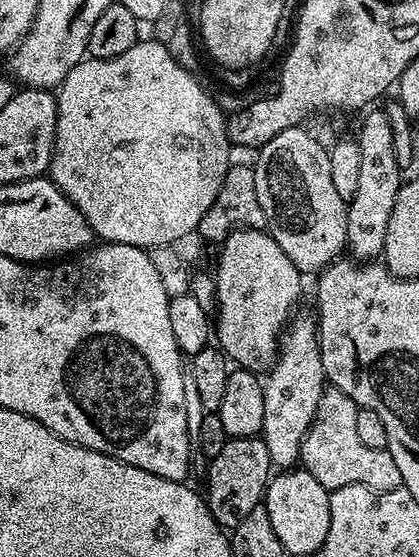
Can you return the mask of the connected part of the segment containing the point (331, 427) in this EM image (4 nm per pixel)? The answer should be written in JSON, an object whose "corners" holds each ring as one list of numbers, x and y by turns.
{"corners":[[334,386,324,387,321,402,317,402,315,421,311,423,311,429,307,431,301,442,299,464,309,474,313,474,313,478,317,478,317,482,321,482,321,486,325,486,332,494,341,486,353,486,354,484,364,484,375,492,388,492,402,488,401,470,397,470,397,462,393,462,393,454,386,448,372,450,370,446,364,446,361,443,361,437,357,435,358,409,359,405,353,402,353,398,349,398,349,394,345,394,345,390]]}

